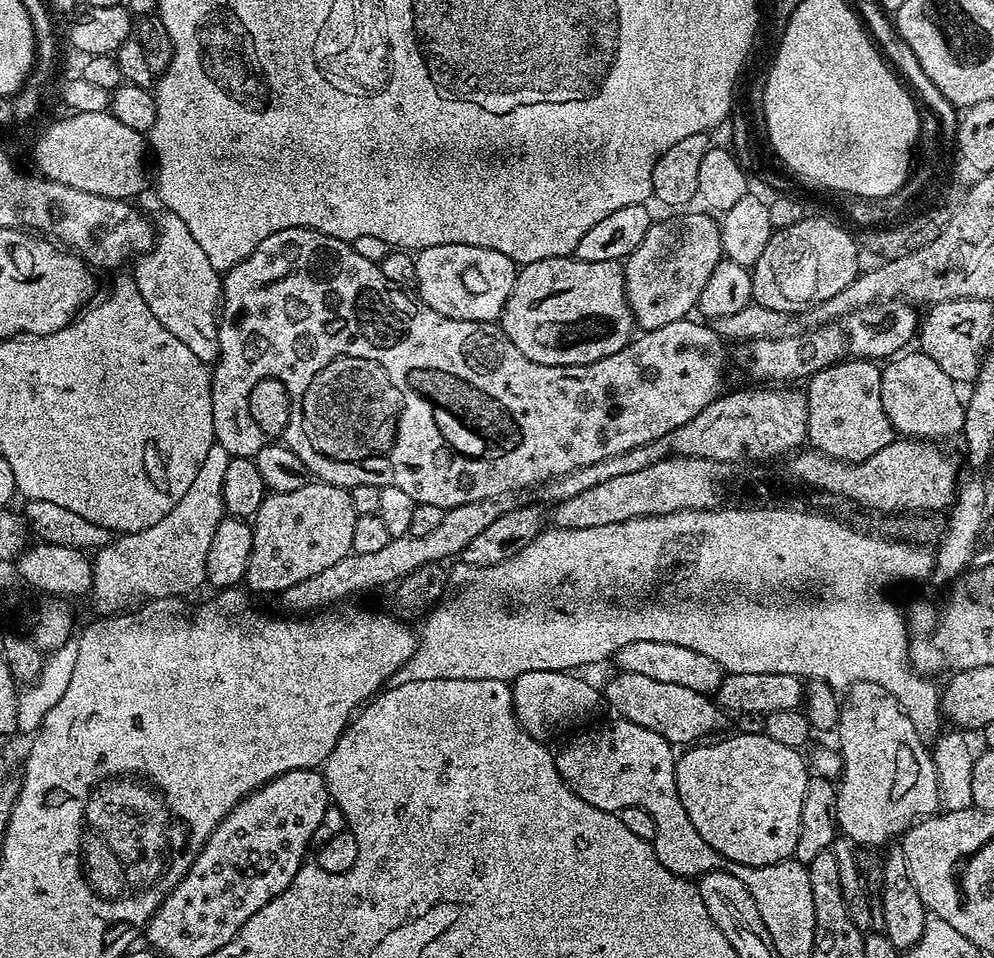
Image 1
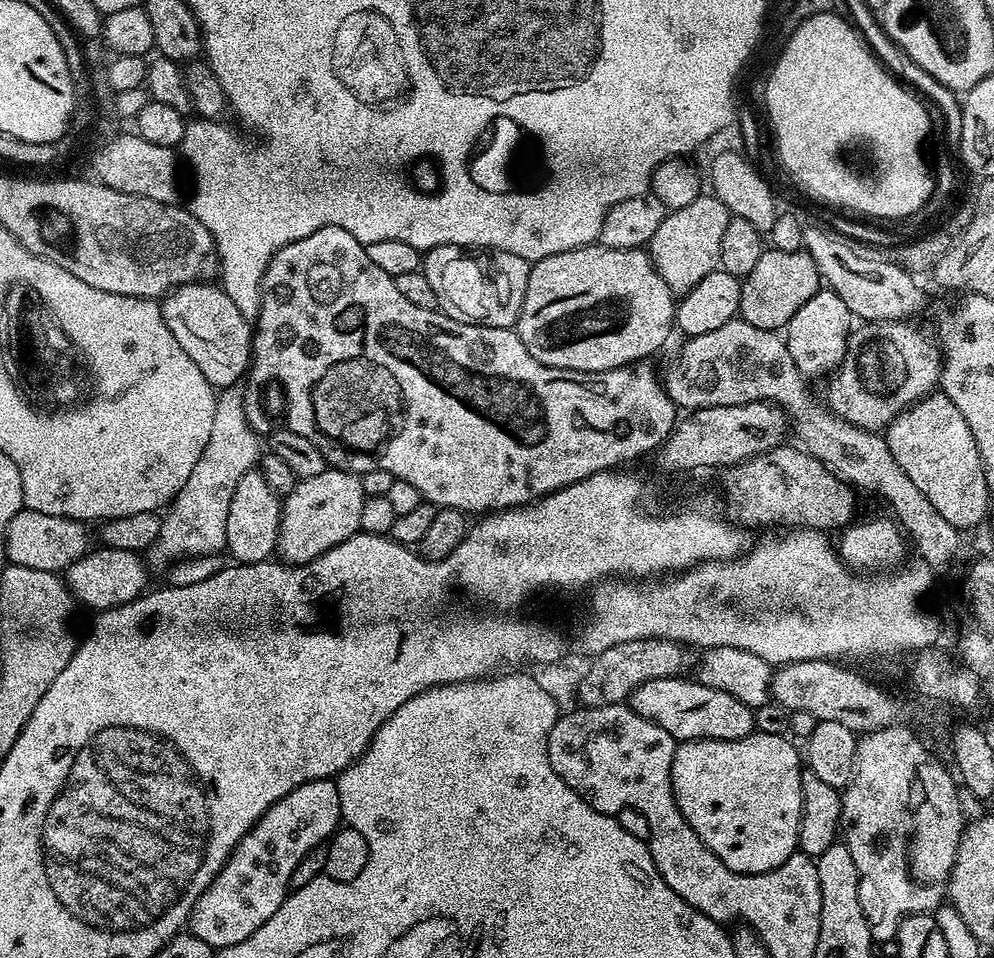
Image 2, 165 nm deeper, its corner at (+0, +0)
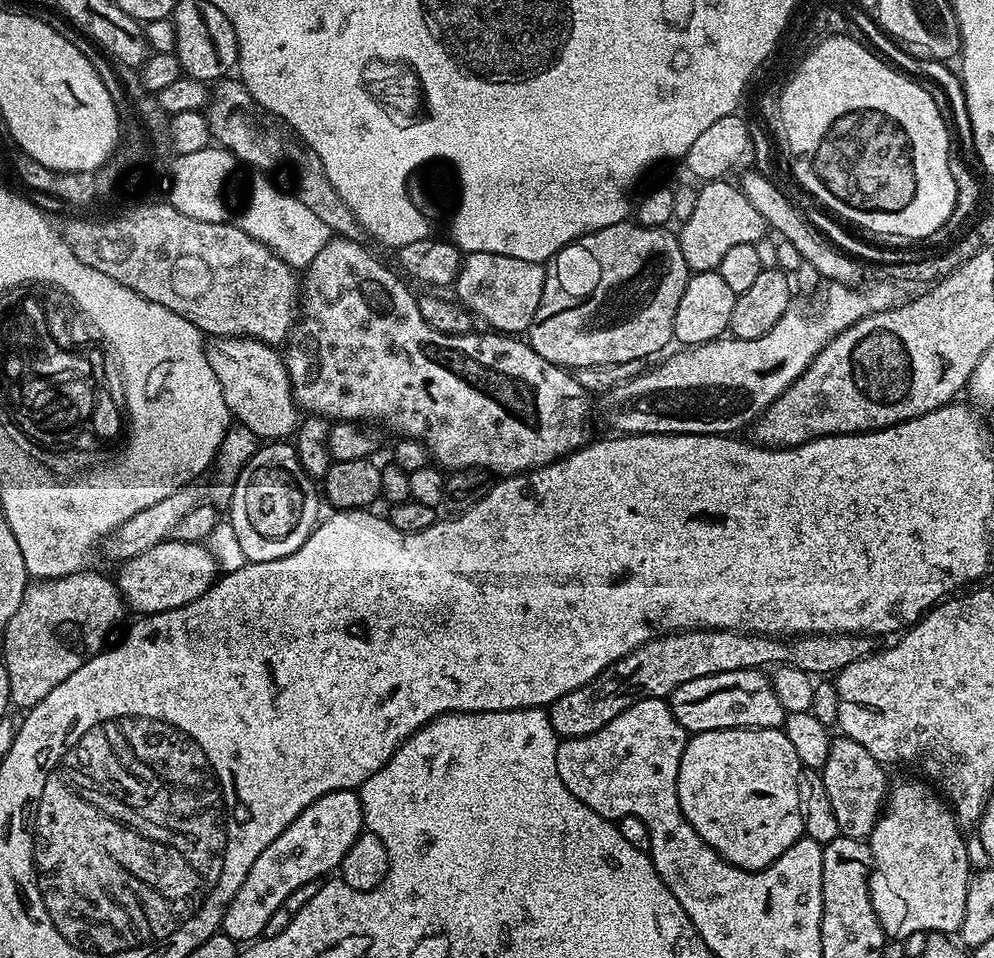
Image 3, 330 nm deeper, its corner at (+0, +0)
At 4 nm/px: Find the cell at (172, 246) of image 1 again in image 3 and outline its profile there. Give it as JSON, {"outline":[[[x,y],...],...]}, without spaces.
{"outline":[[[217,336],[207,342],[206,367],[214,370],[214,378],[218,378],[218,386],[222,386],[222,398],[226,398],[229,413],[235,419],[237,416],[240,419],[237,421],[261,441],[276,442],[281,438],[291,437],[298,428],[298,405],[292,397],[292,383],[284,365],[283,355],[273,345],[252,340],[249,336]]]}

